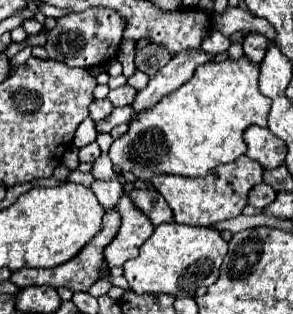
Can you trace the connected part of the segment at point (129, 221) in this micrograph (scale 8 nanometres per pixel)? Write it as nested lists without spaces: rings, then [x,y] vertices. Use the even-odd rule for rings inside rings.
[[[123,193],[117,209],[121,211],[121,229],[113,243],[105,249],[105,261],[109,267],[121,267],[125,261],[139,255],[141,245],[153,235],[155,227],[153,223],[131,203],[129,195]]]

